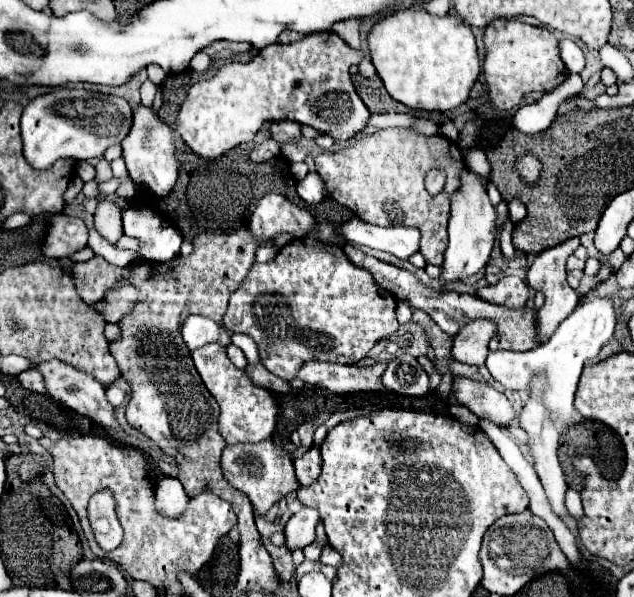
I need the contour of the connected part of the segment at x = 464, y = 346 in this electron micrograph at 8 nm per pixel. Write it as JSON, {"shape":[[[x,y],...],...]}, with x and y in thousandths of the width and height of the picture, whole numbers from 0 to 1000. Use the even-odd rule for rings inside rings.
{"shape":[[[746,536],[727,556],[715,566],[715,583],[711,596],[721,606],[730,610],[749,610],[759,613],[765,610],[765,600],[771,593],[771,570],[784,556],[784,546],[774,536]]]}

